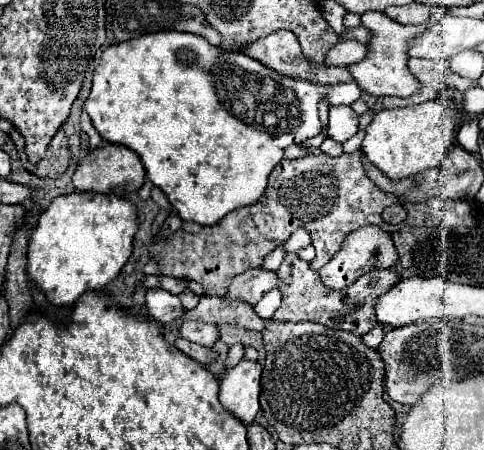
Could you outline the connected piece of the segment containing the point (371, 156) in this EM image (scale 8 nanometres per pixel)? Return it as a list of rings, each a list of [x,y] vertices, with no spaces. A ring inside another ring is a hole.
[[[426,101],[402,109],[382,109],[374,115],[362,141],[362,151],[368,161],[376,165],[390,179],[402,179],[442,163],[446,151],[454,145],[458,119],[454,111],[442,101]]]

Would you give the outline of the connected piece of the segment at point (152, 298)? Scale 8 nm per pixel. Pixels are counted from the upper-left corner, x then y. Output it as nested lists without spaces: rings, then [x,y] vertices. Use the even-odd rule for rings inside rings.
[[[148,289],[146,307],[148,307],[148,313],[162,325],[172,323],[176,317],[184,313],[180,299],[164,289]]]

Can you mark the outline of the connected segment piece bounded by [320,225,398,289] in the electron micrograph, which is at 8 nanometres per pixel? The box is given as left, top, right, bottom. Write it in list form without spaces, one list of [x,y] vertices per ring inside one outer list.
[[[366,225],[364,229],[354,229],[352,233],[348,233],[340,251],[320,269],[320,277],[322,277],[324,285],[328,285],[332,289],[342,289],[372,269],[390,269],[396,263],[398,263],[398,253],[394,249],[390,233],[382,231],[380,227]]]

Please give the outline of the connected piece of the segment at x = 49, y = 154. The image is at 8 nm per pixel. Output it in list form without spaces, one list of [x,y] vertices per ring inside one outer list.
[[[14,129],[14,131],[10,131],[8,135],[10,135],[12,141],[16,143],[16,149],[20,151],[20,161],[22,161],[24,167],[28,167],[28,171],[32,171],[32,173],[36,173],[36,175],[40,175],[40,177],[58,177],[58,175],[62,175],[62,173],[66,171],[70,155],[68,155],[66,135],[64,135],[62,131],[58,131],[58,133],[52,137],[52,141],[50,141],[50,145],[48,145],[48,149],[46,149],[46,157],[44,157],[40,163],[36,163],[36,165],[32,165],[32,163],[28,161],[28,157],[24,157],[22,147],[20,147],[20,133]]]

